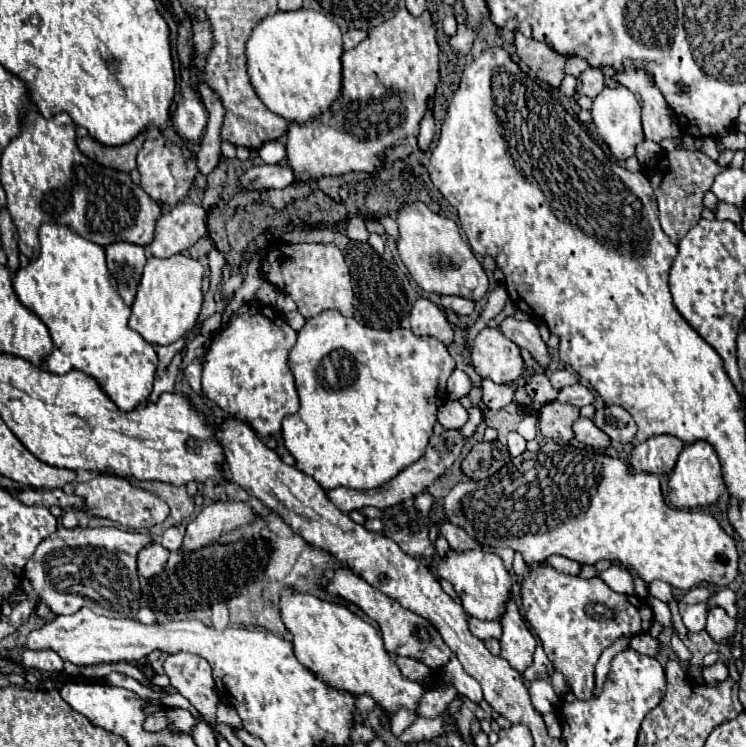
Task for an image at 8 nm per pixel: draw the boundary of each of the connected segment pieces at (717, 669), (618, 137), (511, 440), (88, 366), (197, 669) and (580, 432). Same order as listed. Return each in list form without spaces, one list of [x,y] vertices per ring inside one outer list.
[[[715,662],[713,666],[703,666],[701,678],[703,678],[705,684],[715,686],[715,684],[719,684],[727,678],[727,666],[723,662]]]
[[[603,88],[601,94],[593,100],[591,116],[599,138],[603,138],[603,142],[609,146],[611,154],[619,162],[627,160],[629,156],[635,156],[635,146],[645,140],[641,130],[641,106],[635,94],[631,94],[627,88]]]
[[[511,432],[509,438],[507,438],[507,448],[509,448],[511,456],[523,454],[525,452],[525,440],[523,440],[523,436],[519,436],[517,432]]]
[[[43,224],[39,230],[39,240],[41,240],[39,258],[29,262],[27,268],[21,268],[15,274],[13,288],[21,304],[31,312],[35,312],[41,318],[41,322],[49,328],[53,350],[43,358],[43,366],[55,374],[67,374],[69,370],[85,372],[87,376],[97,380],[103,392],[123,412],[131,412],[139,404],[145,404],[155,380],[157,354],[147,340],[143,340],[135,330],[127,326],[131,308],[121,300],[121,296],[111,285],[103,248],[73,234],[67,226],[57,224]]]
[[[179,652],[169,654],[163,662],[163,668],[171,680],[171,686],[175,686],[179,694],[183,694],[207,718],[207,722],[215,724],[219,698],[209,662],[197,654]]]
[[[579,418],[573,426],[573,432],[575,432],[575,438],[581,442],[581,444],[587,444],[591,448],[607,448],[609,446],[609,438],[605,436],[605,432],[601,432],[591,418]]]

